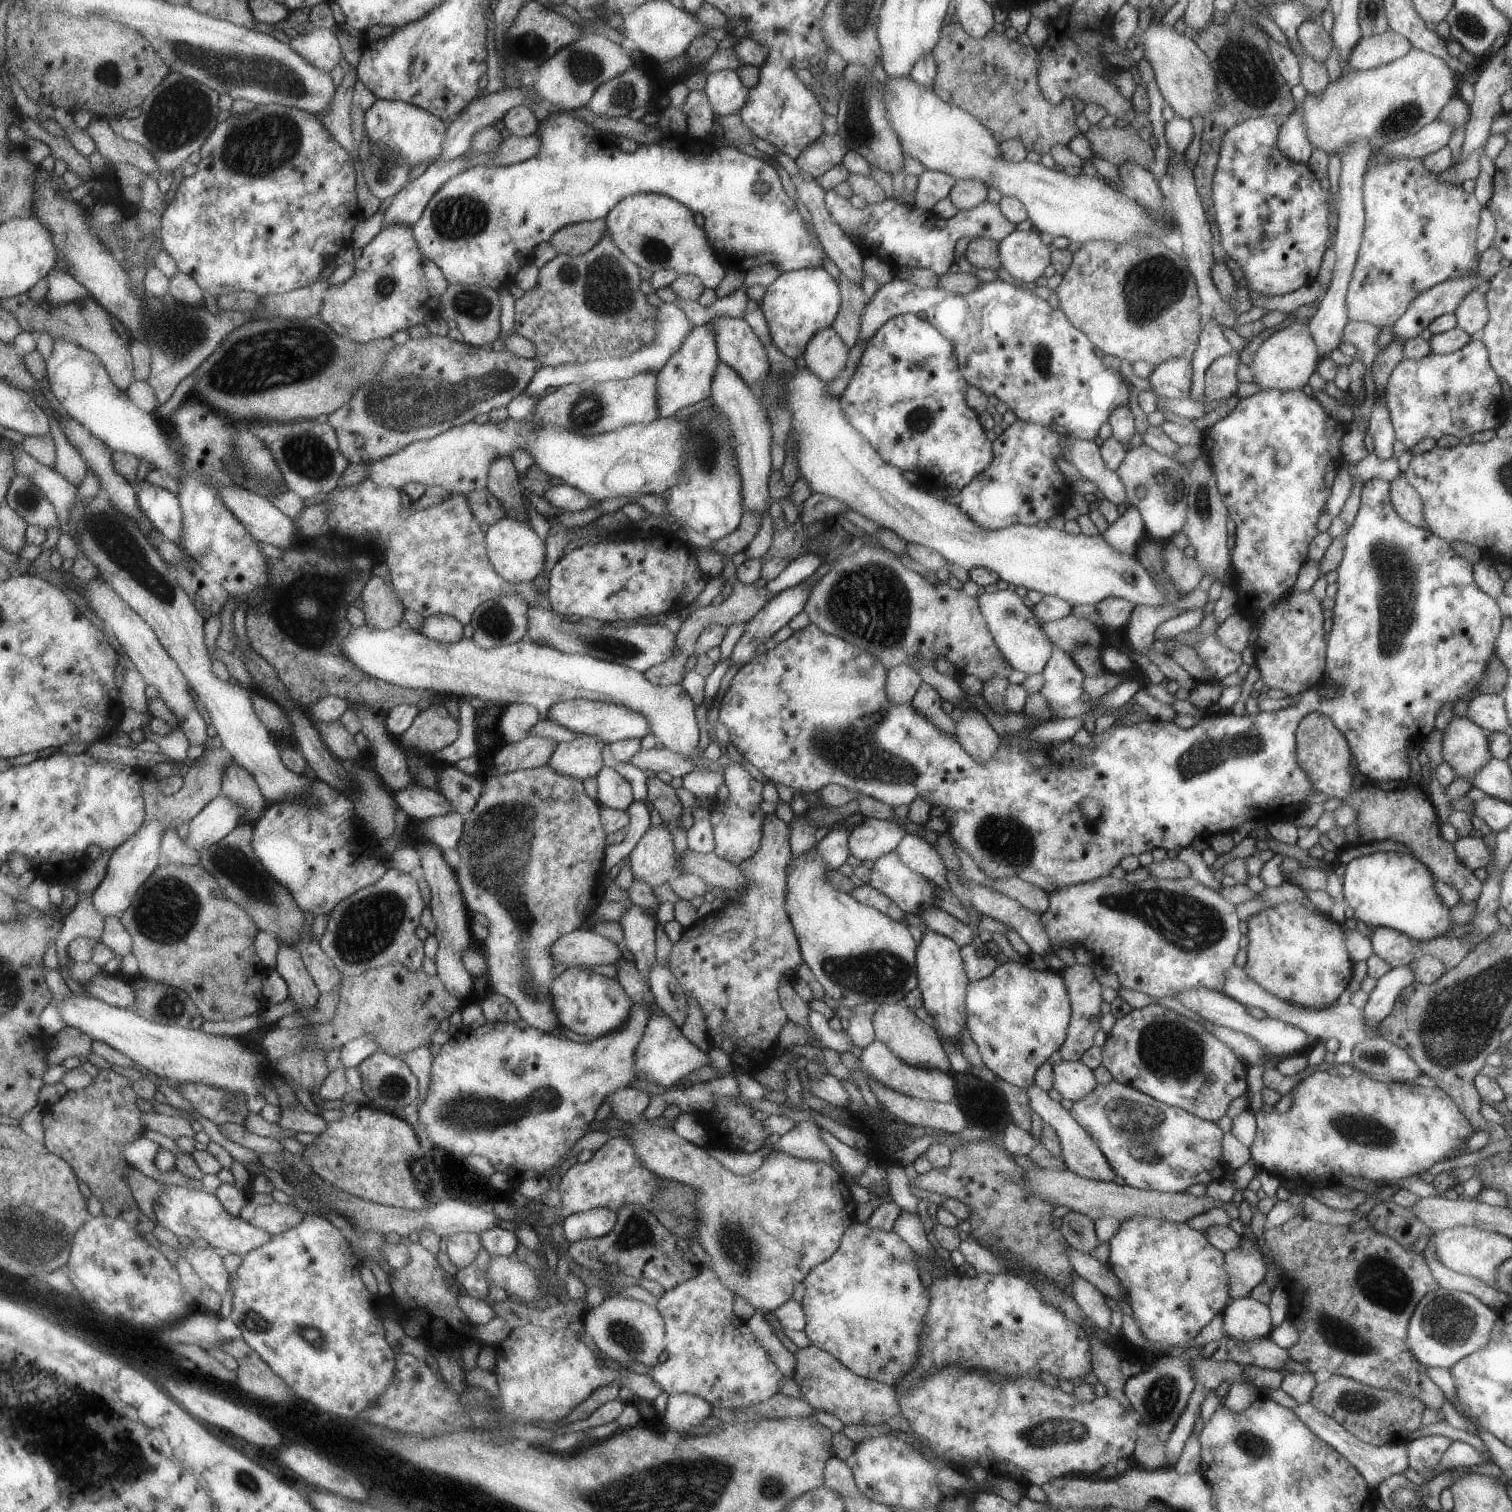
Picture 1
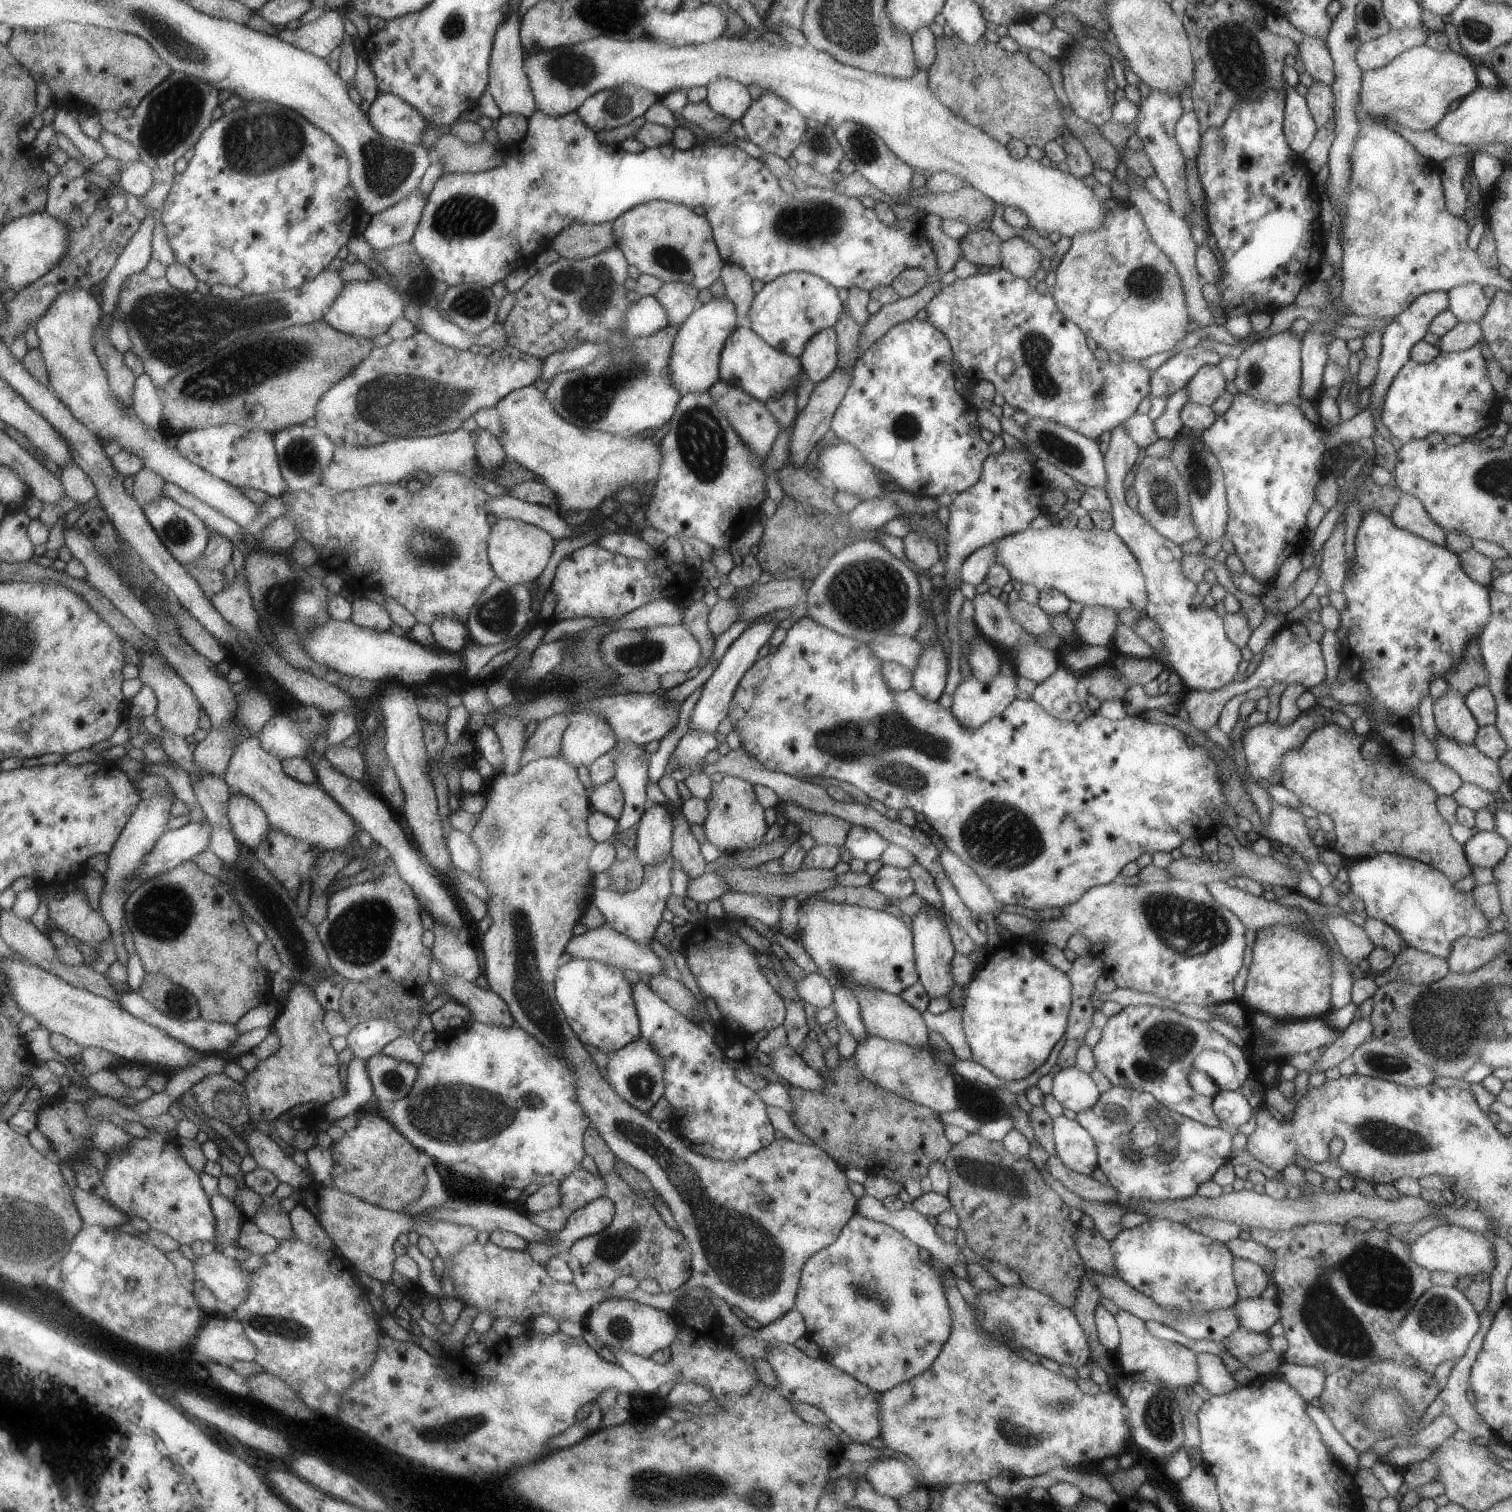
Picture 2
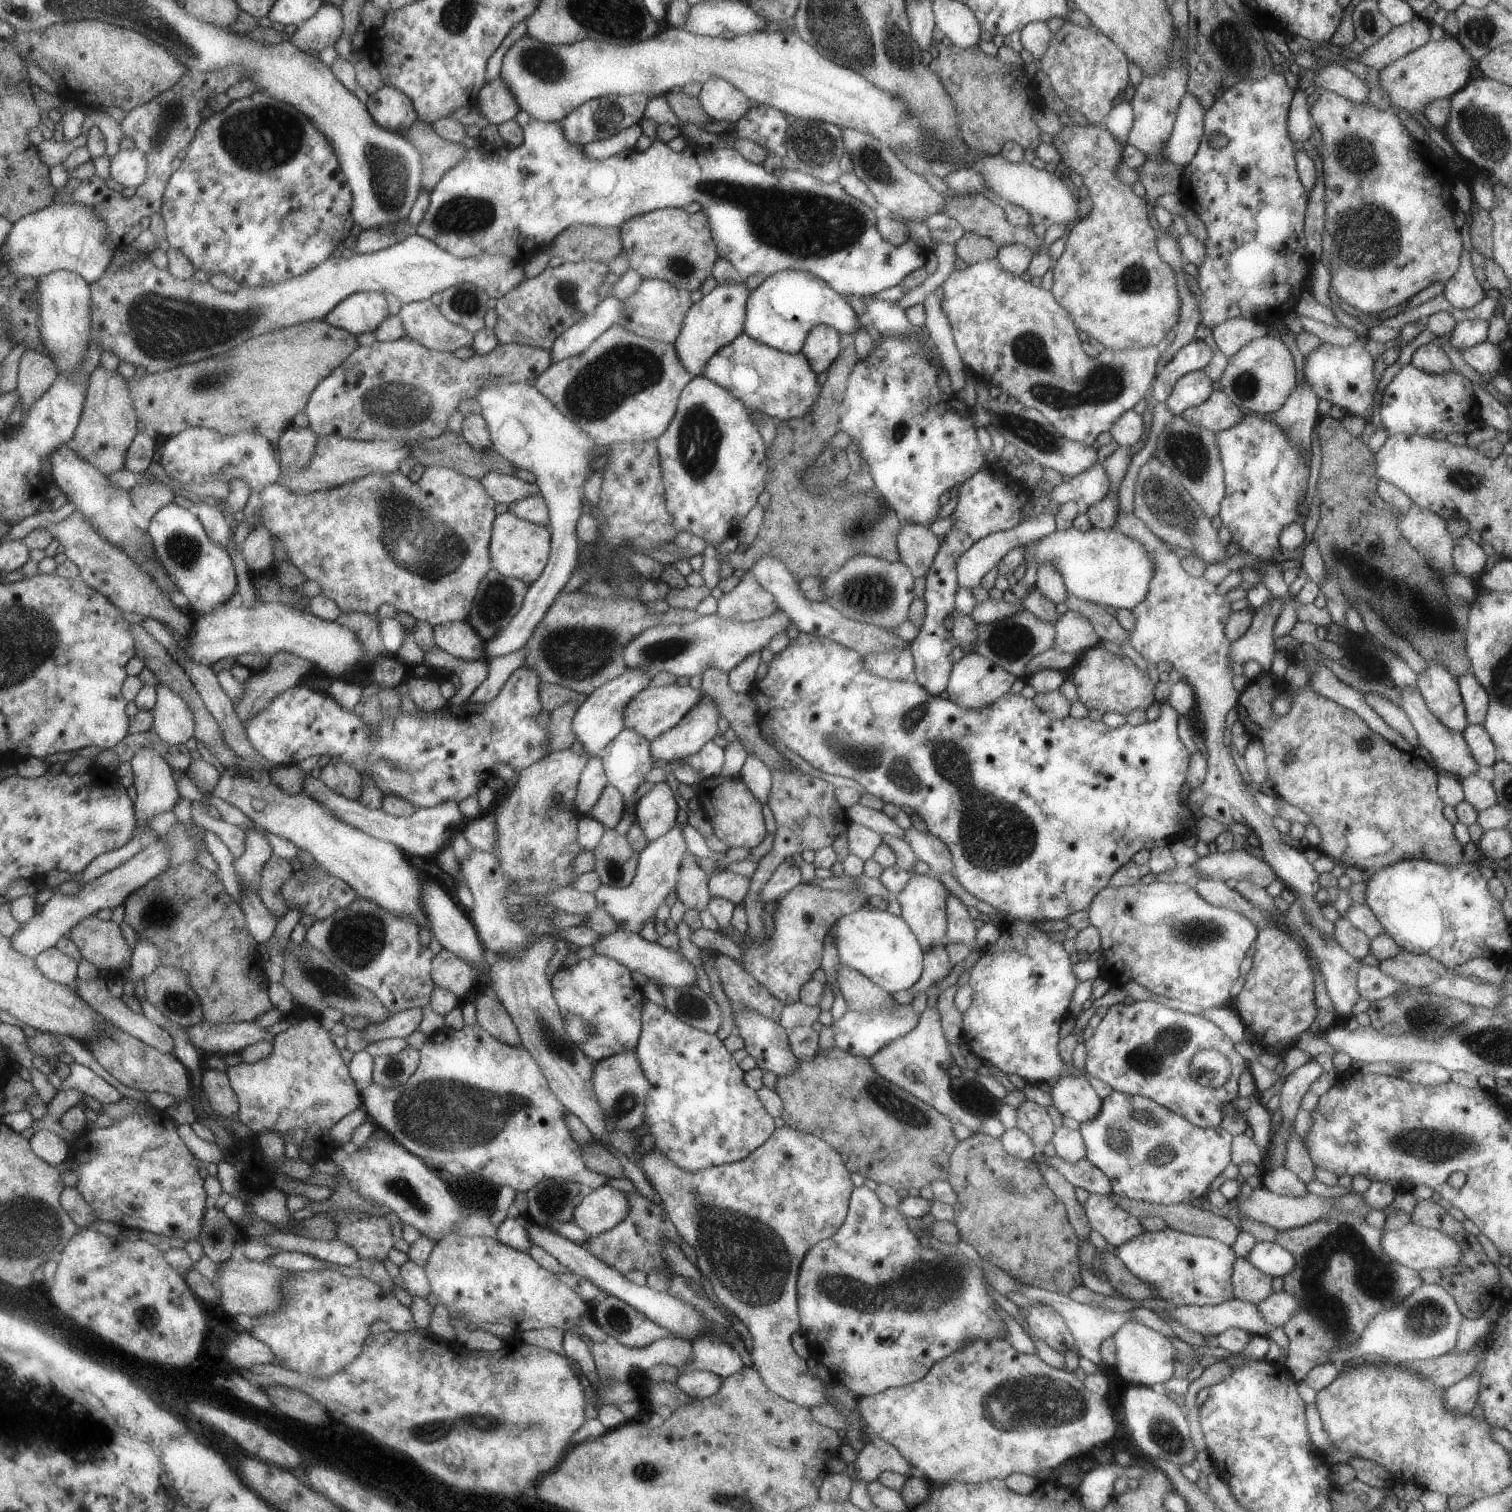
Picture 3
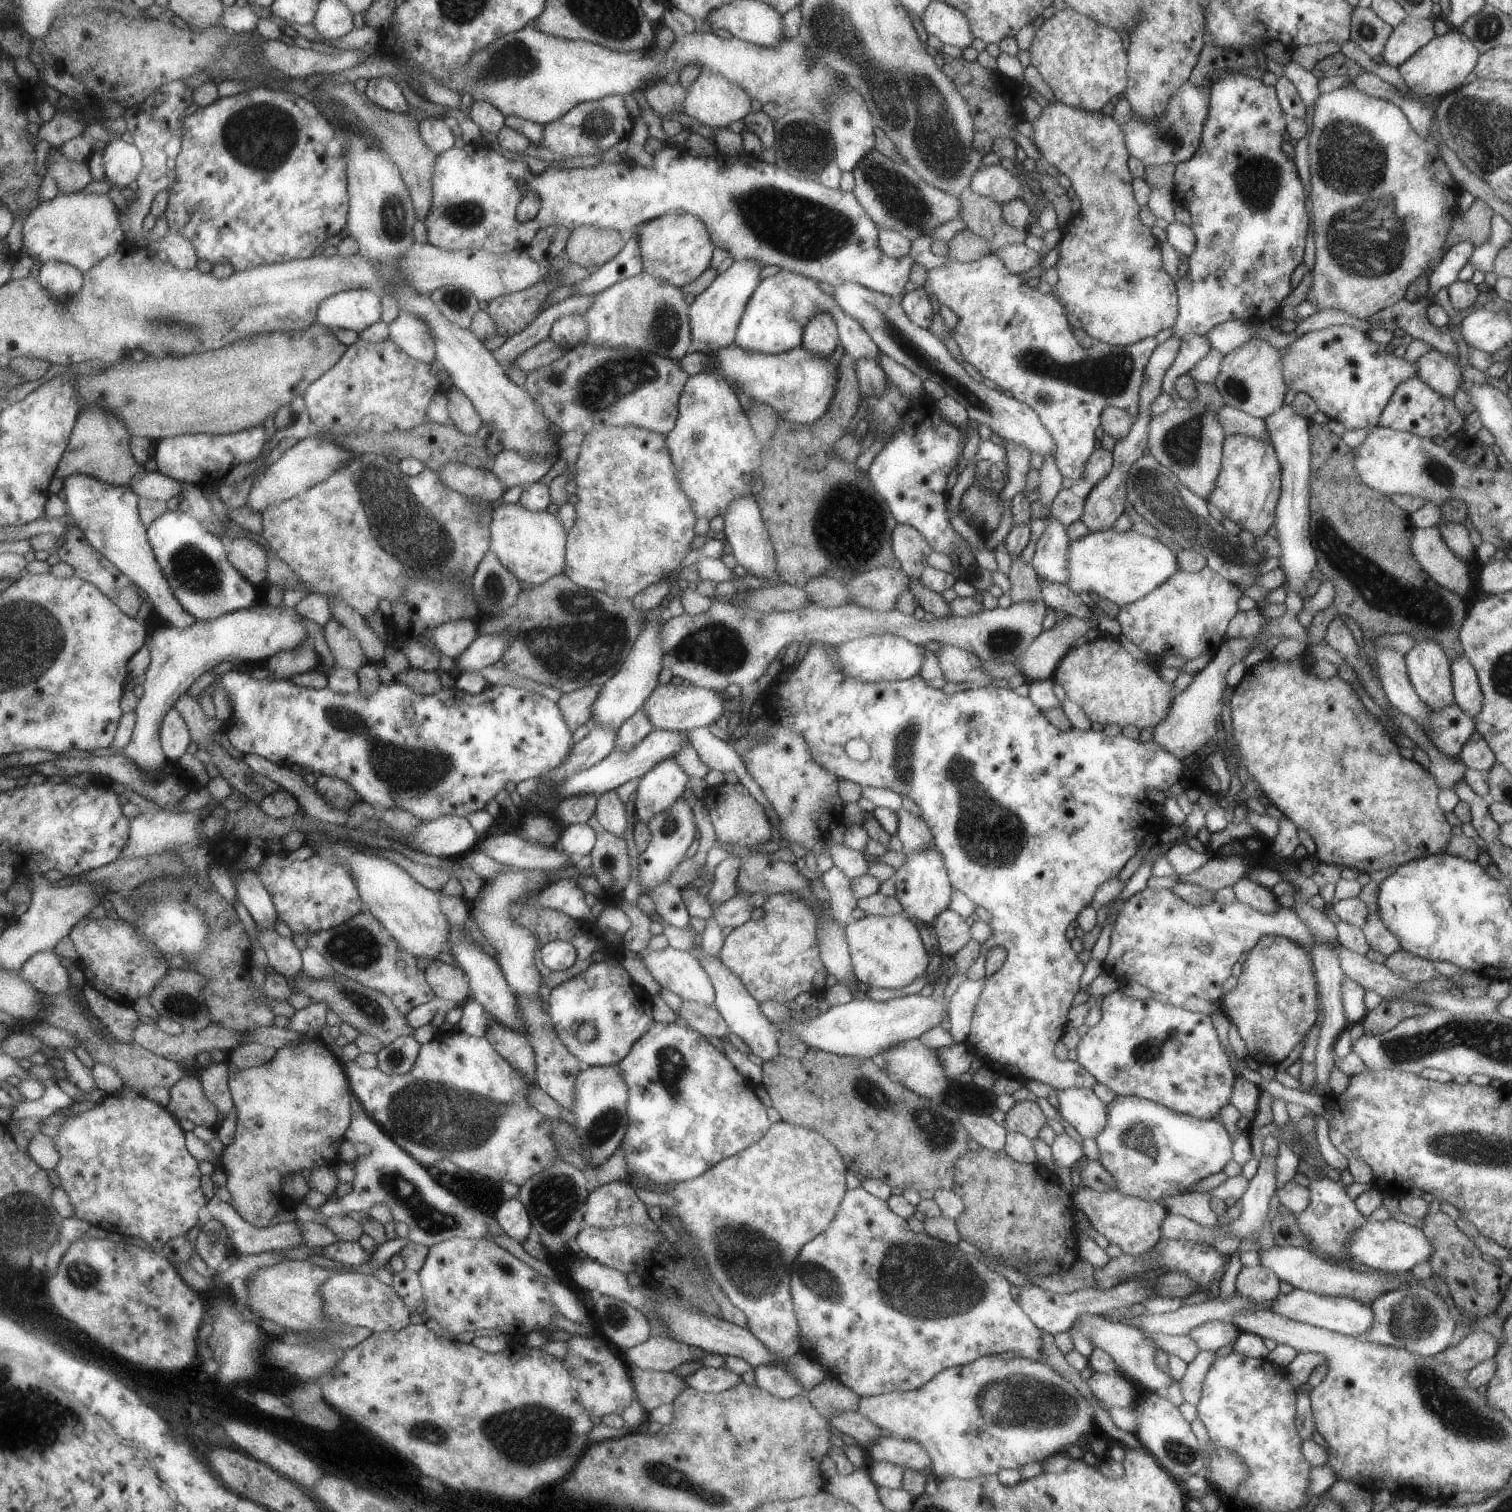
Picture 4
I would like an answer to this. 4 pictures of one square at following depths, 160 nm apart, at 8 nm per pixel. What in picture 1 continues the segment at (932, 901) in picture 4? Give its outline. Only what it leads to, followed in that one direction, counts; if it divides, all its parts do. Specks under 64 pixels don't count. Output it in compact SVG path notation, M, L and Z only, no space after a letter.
M923 928L921 942L916 950L917 974L924 1008L934 1019L939 1040L954 1046L960 1046L962 1028L968 1023L966 990L971 982L966 976L960 950L956 942L927 928Z

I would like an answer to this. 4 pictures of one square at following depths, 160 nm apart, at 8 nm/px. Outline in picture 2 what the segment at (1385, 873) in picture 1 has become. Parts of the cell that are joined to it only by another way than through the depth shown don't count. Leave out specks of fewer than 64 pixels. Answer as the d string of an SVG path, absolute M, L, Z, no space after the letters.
M1380 853L1347 864L1350 897L1364 902L1368 919L1384 921L1396 929L1404 944L1447 960L1457 938L1487 937L1487 919L1475 905L1472 893L1455 890L1455 882L1432 865L1396 853Z

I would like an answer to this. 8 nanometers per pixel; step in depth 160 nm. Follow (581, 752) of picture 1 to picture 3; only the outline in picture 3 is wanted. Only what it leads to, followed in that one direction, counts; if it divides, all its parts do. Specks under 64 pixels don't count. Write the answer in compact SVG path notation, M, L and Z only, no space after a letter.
M627 669L618 678L593 690L589 697L577 708L572 726L575 740L582 744L588 755L596 756L617 734L625 729L623 710L641 690L648 688L652 677L643 671Z

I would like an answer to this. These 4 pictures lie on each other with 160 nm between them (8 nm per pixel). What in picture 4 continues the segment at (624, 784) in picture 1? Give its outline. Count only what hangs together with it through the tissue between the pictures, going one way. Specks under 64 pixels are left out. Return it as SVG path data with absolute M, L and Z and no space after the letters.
M617 789L609 790L598 796L594 816L608 832L623 836L626 830L626 807L620 800Z

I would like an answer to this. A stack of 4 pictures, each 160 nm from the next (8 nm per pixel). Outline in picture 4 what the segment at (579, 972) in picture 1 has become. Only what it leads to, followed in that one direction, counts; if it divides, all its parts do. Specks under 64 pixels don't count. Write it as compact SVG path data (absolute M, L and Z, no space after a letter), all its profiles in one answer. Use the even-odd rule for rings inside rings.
M608 959L590 963L583 973L577 974L569 981L555 986L548 998L548 1010L552 1017L556 1032L564 1042L566 1048L577 1059L589 1067L607 1067L617 1065L630 1052L634 1043L653 1025L652 995L638 983L635 983L630 974L622 967L621 959ZM586 1023L594 1024L597 1037L591 1042L584 1042L578 1038L578 1028Z

